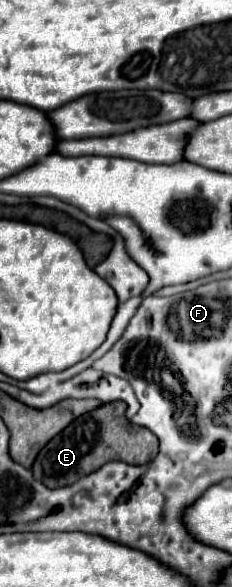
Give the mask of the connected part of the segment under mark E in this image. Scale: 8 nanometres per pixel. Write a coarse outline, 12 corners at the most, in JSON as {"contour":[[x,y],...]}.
{"contour":[[114,401],[74,419],[38,453],[34,479],[62,487],[158,441]]}

